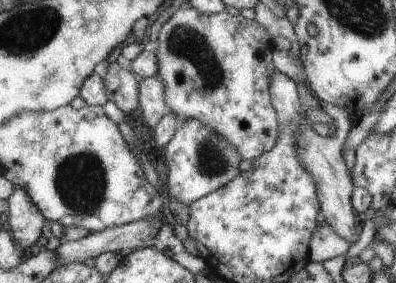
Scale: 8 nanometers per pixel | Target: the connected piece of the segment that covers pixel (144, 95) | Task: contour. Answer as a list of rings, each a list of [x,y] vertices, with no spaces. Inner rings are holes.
[[[154,75],[140,81],[139,105],[144,120],[150,127],[155,127],[164,118],[170,108],[165,101],[165,86],[160,77]]]

